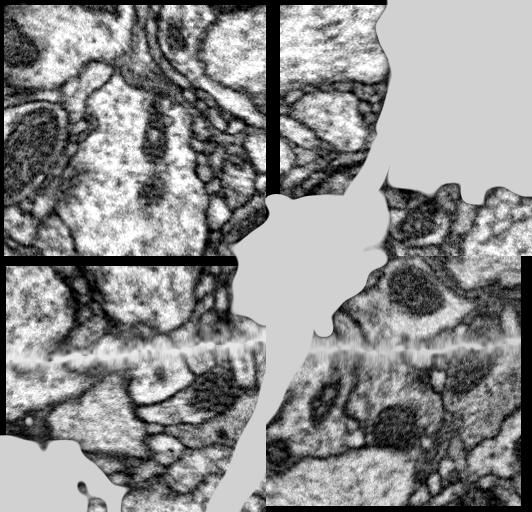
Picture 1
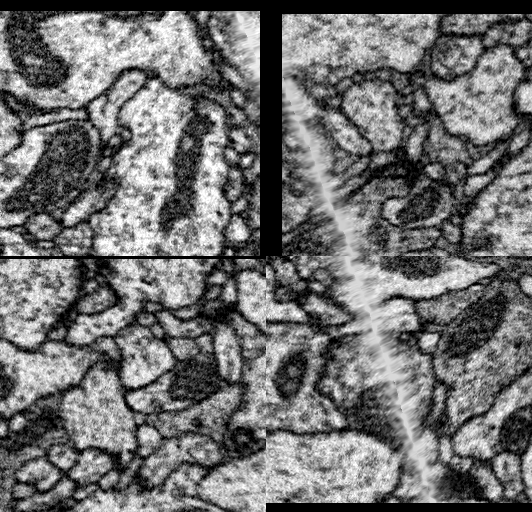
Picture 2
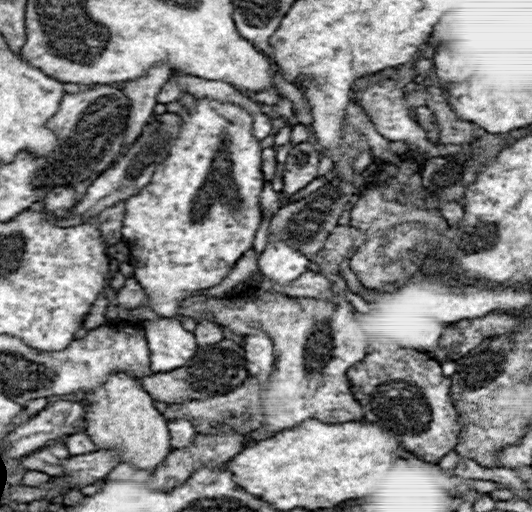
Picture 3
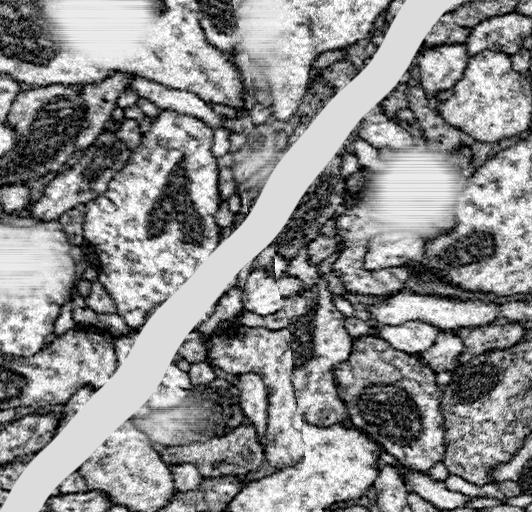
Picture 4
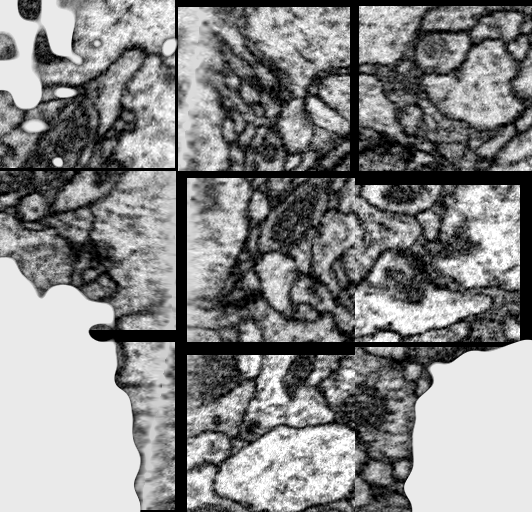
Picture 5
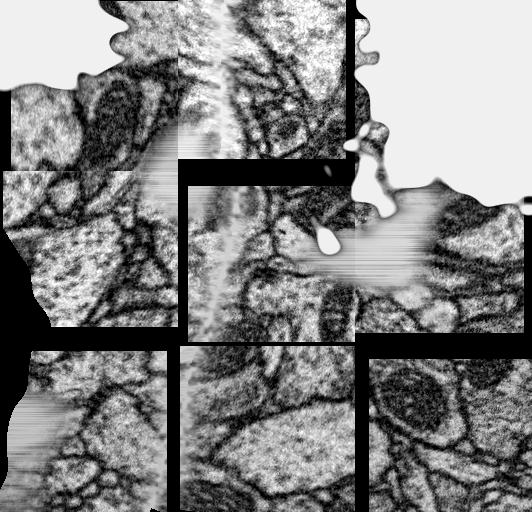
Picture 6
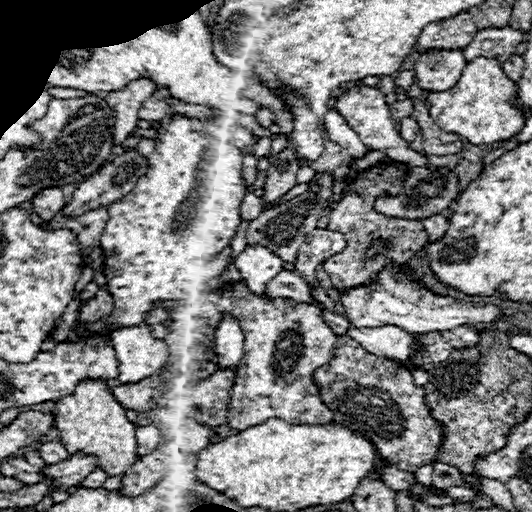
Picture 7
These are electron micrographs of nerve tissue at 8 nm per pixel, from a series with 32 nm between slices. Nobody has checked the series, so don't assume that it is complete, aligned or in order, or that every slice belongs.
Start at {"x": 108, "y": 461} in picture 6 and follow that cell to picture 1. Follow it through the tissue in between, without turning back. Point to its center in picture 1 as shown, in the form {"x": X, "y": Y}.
{"x": 93, "y": 423}

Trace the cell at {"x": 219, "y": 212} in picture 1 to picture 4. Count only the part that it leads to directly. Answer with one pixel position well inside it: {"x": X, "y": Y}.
{"x": 224, "y": 217}

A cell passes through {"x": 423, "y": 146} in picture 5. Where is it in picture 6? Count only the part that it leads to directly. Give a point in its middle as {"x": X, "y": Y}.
{"x": 378, "y": 129}

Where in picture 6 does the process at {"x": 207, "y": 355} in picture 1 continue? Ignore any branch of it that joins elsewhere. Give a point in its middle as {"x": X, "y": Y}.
{"x": 230, "y": 317}

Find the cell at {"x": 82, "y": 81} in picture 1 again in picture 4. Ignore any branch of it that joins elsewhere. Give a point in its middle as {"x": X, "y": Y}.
{"x": 101, "y": 100}

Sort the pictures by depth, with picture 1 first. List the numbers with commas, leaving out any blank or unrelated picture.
1, 2, 5, 7, 3, 4, 6

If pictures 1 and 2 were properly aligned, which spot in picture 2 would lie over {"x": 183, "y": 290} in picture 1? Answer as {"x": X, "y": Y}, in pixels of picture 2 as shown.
{"x": 192, "y": 277}

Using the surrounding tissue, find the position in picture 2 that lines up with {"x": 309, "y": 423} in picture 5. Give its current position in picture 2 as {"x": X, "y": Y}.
{"x": 319, "y": 431}

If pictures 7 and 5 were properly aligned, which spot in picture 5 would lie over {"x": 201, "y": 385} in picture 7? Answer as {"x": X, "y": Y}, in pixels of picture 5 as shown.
{"x": 222, "y": 401}

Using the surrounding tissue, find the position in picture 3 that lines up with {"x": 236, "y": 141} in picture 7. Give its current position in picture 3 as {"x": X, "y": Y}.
{"x": 258, "y": 132}

